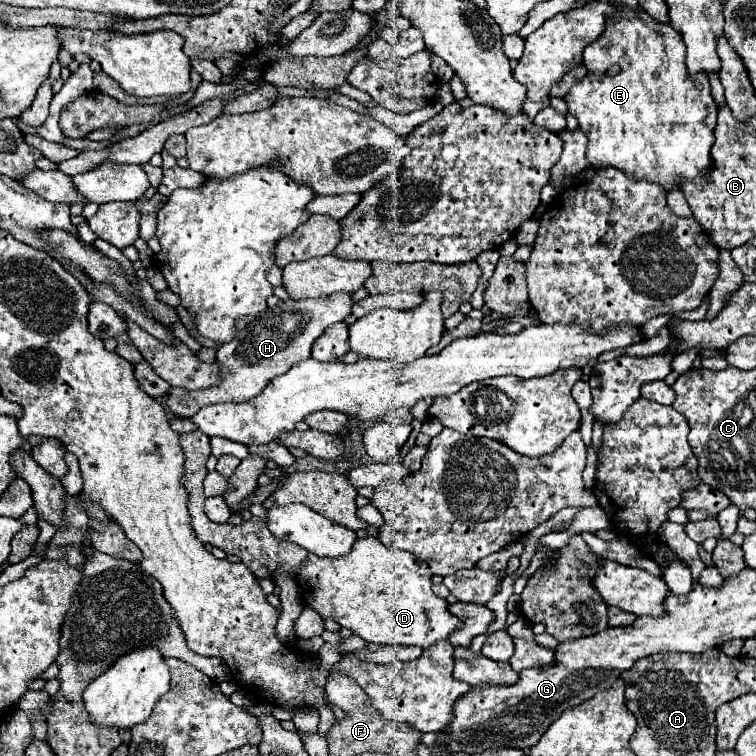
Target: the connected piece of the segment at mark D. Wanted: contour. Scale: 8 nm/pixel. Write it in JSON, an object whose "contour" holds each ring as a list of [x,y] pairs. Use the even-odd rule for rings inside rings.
{"contour":[[[366,536],[358,538],[348,556],[340,558],[318,558],[308,554],[304,568],[298,572],[296,580],[302,584],[302,600],[306,606],[318,610],[322,618],[334,618],[342,628],[350,628],[366,642],[376,644],[398,644],[398,646],[420,646],[428,648],[438,640],[446,640],[454,630],[462,628],[464,622],[458,620],[450,610],[444,598],[434,596],[432,592],[432,574],[428,564],[418,560],[414,554],[400,548],[386,548],[378,538]]]}

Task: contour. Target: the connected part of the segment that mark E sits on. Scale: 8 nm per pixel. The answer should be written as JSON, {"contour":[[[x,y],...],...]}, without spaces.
{"contour":[[[620,6],[620,8],[622,8],[622,12],[618,12],[618,16],[610,16],[610,20],[606,20],[606,32],[584,50],[584,66],[588,68],[590,74],[584,80],[580,80],[578,84],[574,84],[572,92],[568,92],[568,96],[564,100],[568,104],[568,114],[572,114],[578,120],[580,130],[588,138],[586,158],[594,168],[600,170],[606,166],[614,166],[614,168],[622,170],[624,174],[630,174],[632,178],[644,178],[648,182],[656,182],[666,192],[672,192],[672,190],[680,188],[680,180],[694,180],[712,170],[710,150],[714,144],[714,128],[716,128],[716,116],[718,116],[716,102],[710,96],[710,84],[708,84],[706,76],[698,76],[698,80],[690,80],[688,70],[686,70],[686,52],[684,52],[684,42],[682,42],[680,32],[676,32],[672,26],[658,24],[646,12],[632,12],[628,6]]]}

